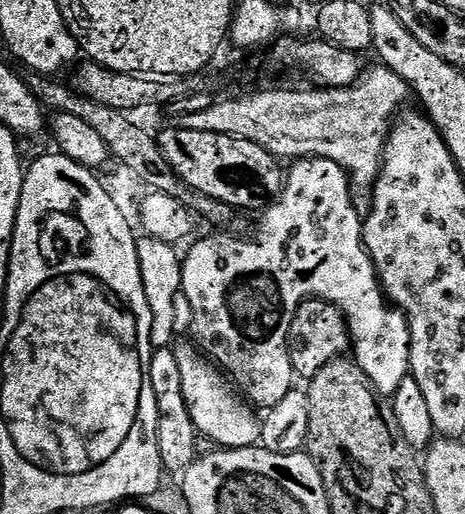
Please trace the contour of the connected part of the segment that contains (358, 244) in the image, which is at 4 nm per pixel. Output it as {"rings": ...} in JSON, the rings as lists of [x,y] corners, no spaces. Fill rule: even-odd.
{"rings":[[[299,158],[292,164],[295,165],[286,173],[282,192],[264,214],[252,240],[243,236],[207,236],[188,250],[183,260],[183,292],[191,312],[190,339],[230,377],[252,405],[270,410],[293,389],[289,337],[299,306],[305,298],[325,300],[344,315],[356,363],[370,387],[380,396],[391,398],[409,376],[411,326],[403,314],[391,320],[392,305],[363,243],[363,220],[351,201],[353,185],[349,174],[337,162],[325,158]]]}

